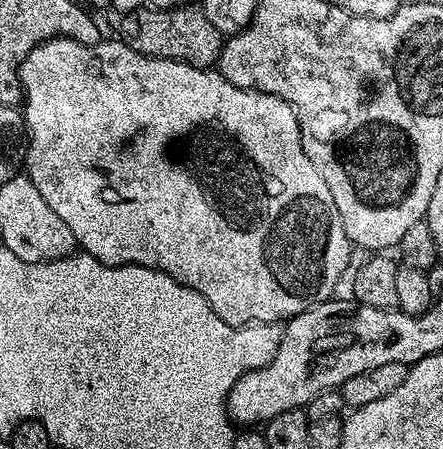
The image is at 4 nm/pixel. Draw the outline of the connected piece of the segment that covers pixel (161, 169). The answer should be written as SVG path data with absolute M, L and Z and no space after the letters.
M54 37L54 38L53 38L53 40L51 40L51 41L42 41L42 42L41 42L41 44L39 44L39 45L38 45L38 46L37 46L37 47L33 47L33 51L29 51L29 55L28 55L28 56L27 56L27 57L26 57L26 58L25 58L25 59L24 59L24 60L23 60L23 62L22 62L22 63L21 63L21 64L20 64L20 65L19 65L19 84L20 84L20 85L22 85L22 86L23 86L23 102L22 102L22 105L21 105L21 112L22 112L22 114L23 114L23 117L24 117L24 119L26 119L26 121L27 121L27 160L26 160L26 162L25 162L25 174L26 174L26 175L27 175L27 177L28 177L28 179L30 179L30 180L31 180L31 181L32 181L32 183L33 183L33 185L34 185L34 186L35 186L35 187L37 187L37 190L39 190L39 192L40 192L40 193L41 193L41 197L42 197L42 199L45 199L45 203L47 203L47 204L48 204L48 205L49 205L49 207L50 207L50 208L51 208L51 209L52 209L52 211L53 211L53 212L54 212L54 214L56 214L56 215L57 215L57 216L58 216L58 218L60 218L60 219L63 219L63 220L64 220L64 221L65 221L65 223L66 223L66 224L67 224L67 225L68 225L68 227L69 227L69 230L71 230L71 231L72 231L72 233L73 233L73 235L74 235L74 236L75 236L75 244L76 244L76 246L78 246L78 248L79 248L79 249L80 249L80 250L82 250L82 252L84 252L84 253L88 253L88 254L89 254L89 255L90 255L90 256L91 256L91 257L96 257L96 258L97 258L97 260L99 260L99 262L101 262L101 263L102 263L102 265L143 265L143 266L144 266L144 267L146 267L146 268L147 268L147 269L160 269L160 270L161 270L161 272L162 272L162 273L168 273L168 275L170 275L170 276L171 276L171 277L172 277L172 279L173 279L173 280L175 280L175 281L180 281L180 282L181 282L181 283L182 283L182 284L183 284L183 285L187 285L187 286L189 286L189 287L190 287L190 288L191 288L191 289L192 289L192 290L193 290L193 291L197 291L197 292L198 292L198 293L200 293L200 295L201 295L201 296L203 296L203 298L204 298L204 299L206 299L206 301L207 301L207 302L209 302L209 304L211 304L211 310L213 310L213 312L214 312L214 313L215 313L215 314L216 314L216 315L217 315L217 316L219 316L219 318L221 318L221 319L222 319L222 320L223 320L223 321L224 321L224 322L225 322L225 323L229 323L229 324L230 324L230 325L237 325L237 326L241 326L241 325L254 325L254 324L256 324L256 323L283 323L283 322L286 322L286 321L287 321L287 320L288 320L288 319L290 319L290 318L292 318L292 317L294 317L294 316L295 316L295 314L297 314L297 313L303 313L303 312L305 312L305 310L306 310L306 309L310 309L310 308L312 308L312 307L314 307L314 306L316 306L316 305L321 305L321 304L324 304L324 303L327 303L327 302L330 302L330 301L331 301L331 300L332 300L332 297L333 297L333 294L334 294L334 292L335 292L335 288L336 288L336 287L337 287L337 279L338 279L338 278L339 278L339 277L340 277L340 276L341 276L341 271L345 271L345 263L349 263L349 259L350 259L350 258L351 258L351 254L352 254L352 252L353 252L353 246L352 246L352 243L351 243L351 241L350 241L350 239L349 239L349 238L348 238L348 237L347 237L347 236L346 236L346 235L345 235L345 227L341 227L341 215L340 215L340 214L339 214L339 212L338 212L338 211L337 211L337 203L333 203L333 195L329 195L329 187L325 187L325 179L321 179L321 175L317 175L317 167L313 167L313 163L309 163L309 155L305 155L305 147L304 147L304 146L303 146L303 144L302 144L302 143L301 143L301 131L300 131L300 130L299 130L299 124L298 124L298 123L297 123L297 115L293 115L293 107L289 107L289 103L285 103L285 102L284 102L284 101L282 101L282 100L281 100L281 99L277 99L277 98L276 98L276 97L274 97L274 96L273 96L273 95L269 95L269 94L268 94L268 93L259 93L259 92L258 92L258 91L257 91L257 90L256 90L256 89L242 89L242 88L241 88L241 87L233 87L233 83L229 83L229 79L225 79L225 78L224 78L224 77L223 77L223 76L222 76L222 75L220 75L220 73L219 73L219 72L217 72L217 71L216 71L216 70L215 70L215 69L214 69L214 68L211 68L211 67L208 67L208 68L206 68L206 69L198 69L198 68L197 68L197 67L193 67L193 66L192 66L192 65L186 65L186 64L185 64L185 63L184 63L184 62L183 62L183 61L166 61L166 60L165 60L165 59L161 59L161 58L160 58L160 57L147 57L147 56L145 56L145 54L143 54L143 53L138 53L138 52L137 52L137 51L133 51L133 50L132 50L132 49L131 49L131 48L129 48L129 46L128 46L128 45L127 45L127 44L126 44L126 43L125 43L125 42L123 42L123 41L121 41L121 40L118 40L118 39L112 39L112 41L107 41L107 39L101 39L101 40L100 40L100 41L99 41L99 42L97 42L97 43L96 43L96 44L95 44L95 45L86 45L86 44L85 44L85 43L77 43L77 42L76 42L76 41L74 41L74 40L73 40L73 39L69 39L69 38L68 38L68 37Z

